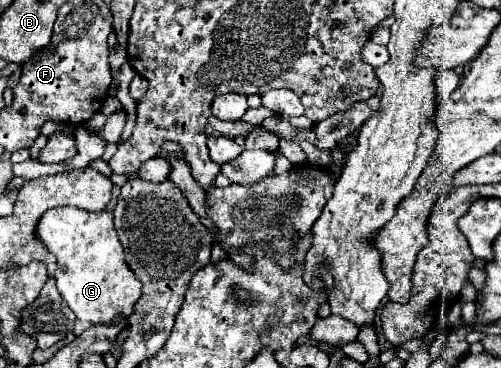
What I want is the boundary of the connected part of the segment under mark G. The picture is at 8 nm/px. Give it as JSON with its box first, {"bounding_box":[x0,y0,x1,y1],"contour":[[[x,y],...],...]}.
{"bounding_box":[37,207,141,337],"contour":[[[53,207],[41,217],[37,237],[57,257],[57,289],[77,315],[73,333],[79,337],[93,325],[129,319],[141,297],[141,281],[125,261],[125,249],[113,225],[111,211],[85,211],[77,207]]]}

